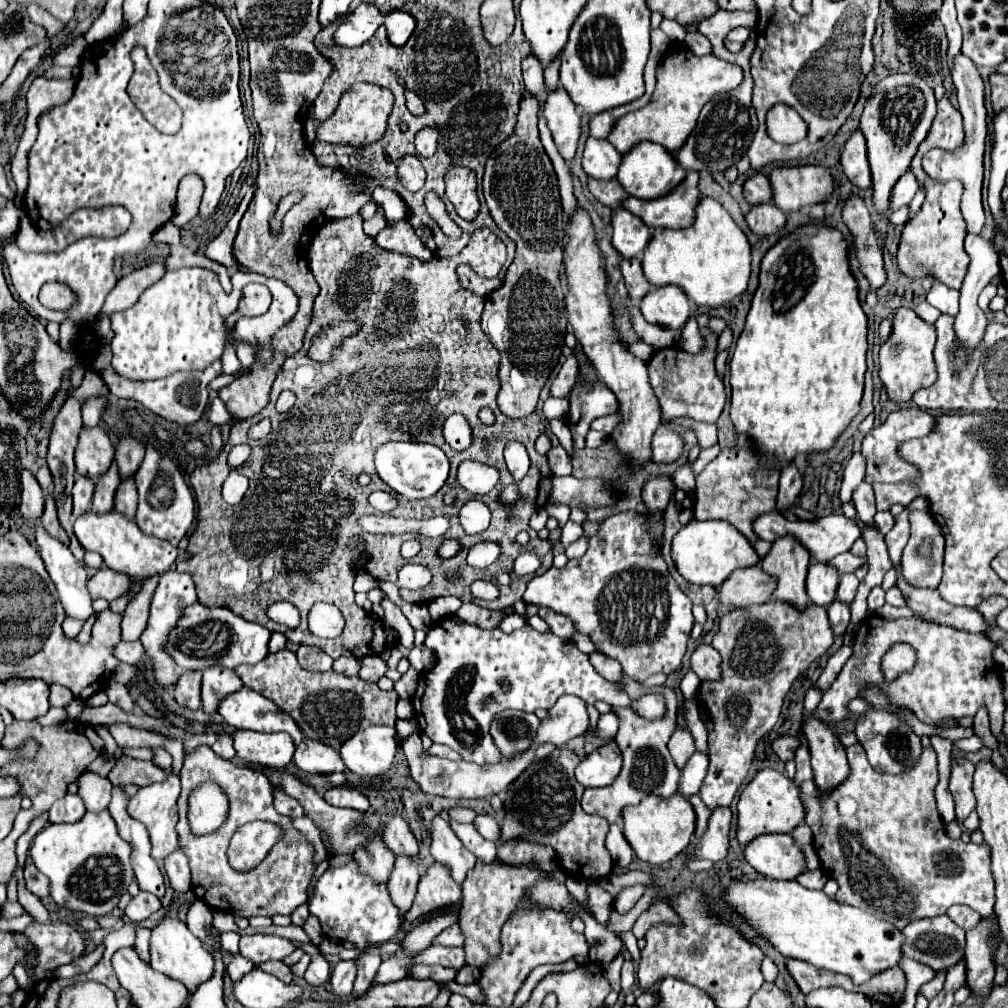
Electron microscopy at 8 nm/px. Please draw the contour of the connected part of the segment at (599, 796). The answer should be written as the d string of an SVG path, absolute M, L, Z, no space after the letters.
M621 676L623 688L629 694L631 700L639 700L643 694L661 694L665 698L665 716L661 720L641 720L641 716L629 706L629 708L613 708L619 714L619 732L615 736L617 746L623 752L623 768L619 776L615 778L613 784L603 786L603 788L587 788L581 806L587 814L597 814L603 816L607 822L617 822L621 818L621 808L629 804L639 804L641 798L649 794L657 796L673 796L679 788L679 768L675 766L669 750L667 750L667 740L671 738L677 722L677 696L671 688L665 686L655 686L655 688L643 688L639 682L633 682L629 676Z

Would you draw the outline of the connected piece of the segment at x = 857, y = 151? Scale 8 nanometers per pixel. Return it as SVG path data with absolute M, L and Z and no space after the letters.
M857 130L853 132L841 150L839 164L843 168L843 174L857 186L857 188L869 188L871 186L871 172L869 172L869 162L867 162L867 148L865 148L865 138Z

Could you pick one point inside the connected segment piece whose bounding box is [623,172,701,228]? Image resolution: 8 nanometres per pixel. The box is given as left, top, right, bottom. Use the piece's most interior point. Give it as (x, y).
(675, 210)

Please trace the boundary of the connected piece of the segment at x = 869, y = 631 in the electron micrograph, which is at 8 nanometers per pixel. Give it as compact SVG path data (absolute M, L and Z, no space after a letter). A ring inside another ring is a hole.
M873 614L871 618L867 616L855 634L853 656L847 660L831 688L823 694L821 706L817 706L817 714L825 722L839 724L849 718L851 712L847 706L853 698L859 698L861 690L883 688L889 704L913 712L925 724L939 724L947 718L957 720L963 716L975 716L975 712L985 706L991 720L991 732L997 738L1003 728L1005 698L1001 666L991 658L995 648L995 642L991 642L991 638L985 638L985 634L955 630L943 624L927 624L915 618L883 620L877 614ZM895 642L907 642L917 648L917 666L911 674L903 674L899 676L899 680L883 686L881 656Z

